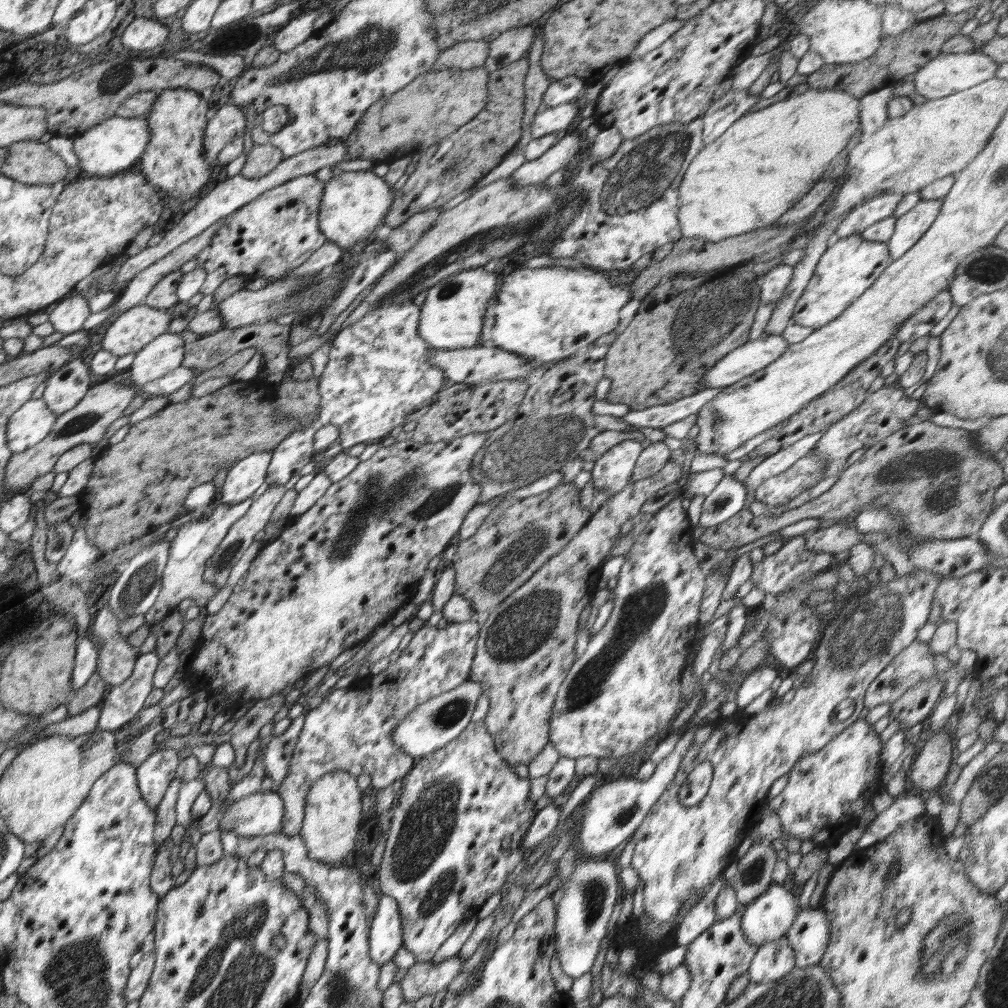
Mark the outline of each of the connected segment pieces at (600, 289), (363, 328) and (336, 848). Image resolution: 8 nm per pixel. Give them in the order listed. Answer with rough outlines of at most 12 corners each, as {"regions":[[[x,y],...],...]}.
{"regions":[[[562,266],[508,274],[479,341],[566,360],[620,322],[628,286]],[[412,300],[335,336],[314,425],[389,438],[445,387]],[[357,778],[312,784],[299,832],[308,859],[330,866],[356,850]]]}

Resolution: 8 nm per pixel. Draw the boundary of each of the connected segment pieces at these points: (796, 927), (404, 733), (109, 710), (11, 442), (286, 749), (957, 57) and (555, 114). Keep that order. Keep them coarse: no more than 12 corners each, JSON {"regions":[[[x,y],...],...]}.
{"regions":[[[820,908],[800,909],[785,937],[795,966],[818,965],[830,929]],[[468,678],[419,704],[392,743],[415,760],[471,722],[482,685]],[[139,655],[104,699],[98,730],[116,732],[143,710],[159,659]],[[42,397],[8,419],[6,446],[32,448],[57,416]],[[303,714],[266,746],[263,770],[280,787],[305,722]],[[980,49],[940,52],[914,73],[915,91],[942,98],[992,80]],[[574,102],[536,113],[530,130],[537,139],[572,131],[579,110]]]}

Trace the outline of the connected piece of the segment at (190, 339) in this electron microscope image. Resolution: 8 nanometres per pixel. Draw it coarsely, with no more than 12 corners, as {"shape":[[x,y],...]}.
{"shape":[[274,321],[209,335],[185,329],[182,367],[212,369],[236,352],[262,352],[264,380],[287,377],[291,325]]}

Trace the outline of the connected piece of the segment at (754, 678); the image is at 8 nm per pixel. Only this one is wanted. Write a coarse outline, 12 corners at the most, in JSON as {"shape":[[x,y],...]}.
{"shape":[[776,664],[753,670],[735,691],[743,711],[778,678]]}

